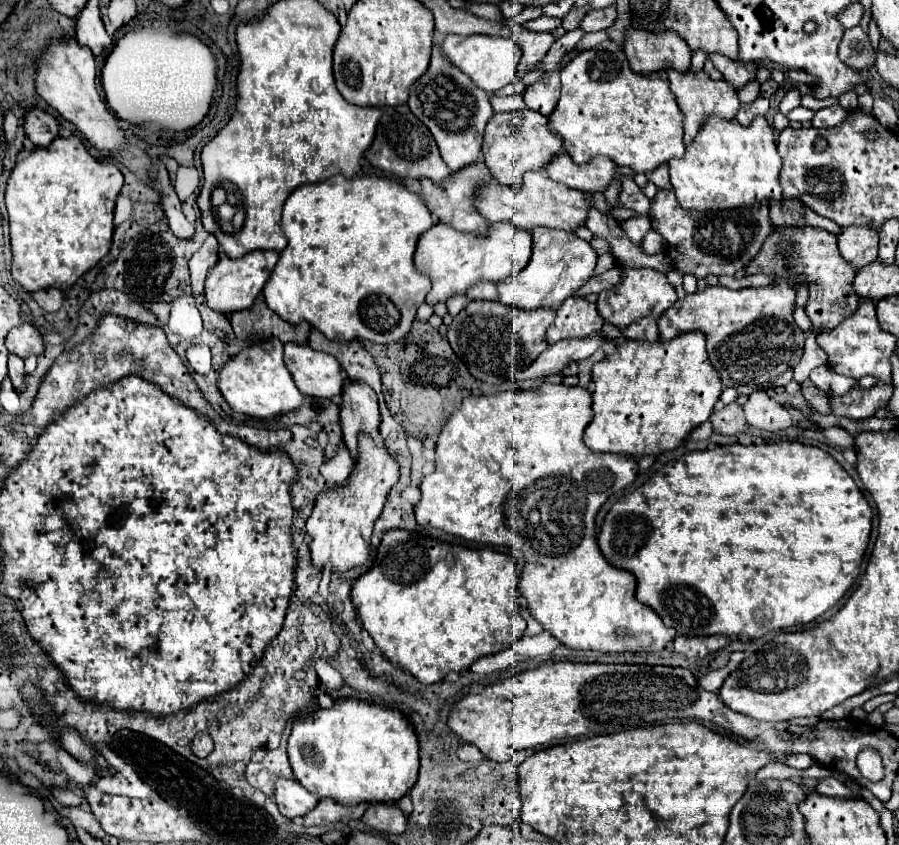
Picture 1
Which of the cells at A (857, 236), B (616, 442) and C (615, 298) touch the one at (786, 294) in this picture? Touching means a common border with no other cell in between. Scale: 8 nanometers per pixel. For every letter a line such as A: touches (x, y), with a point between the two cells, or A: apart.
A: apart
B: touches (706, 351)
C: touches (667, 309)

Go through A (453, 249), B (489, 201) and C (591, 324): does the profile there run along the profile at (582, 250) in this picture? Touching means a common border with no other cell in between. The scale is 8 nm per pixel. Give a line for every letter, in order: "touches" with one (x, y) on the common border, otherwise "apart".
A: touches (525, 266)
B: touches (551, 228)
C: touches (564, 302)

